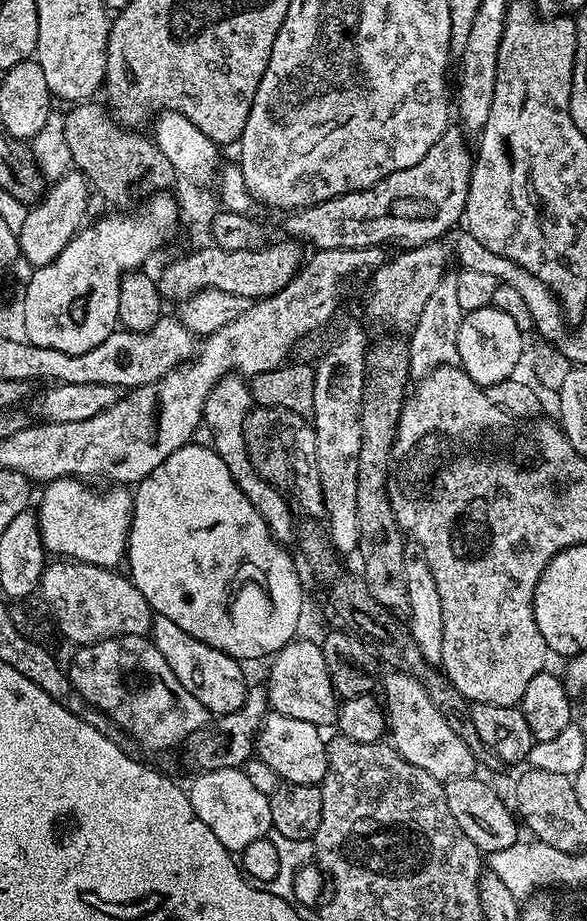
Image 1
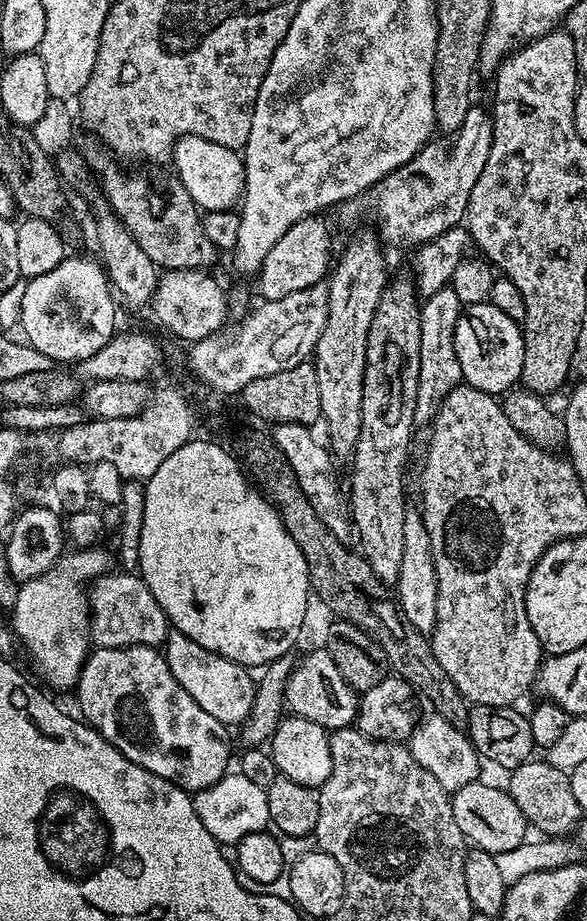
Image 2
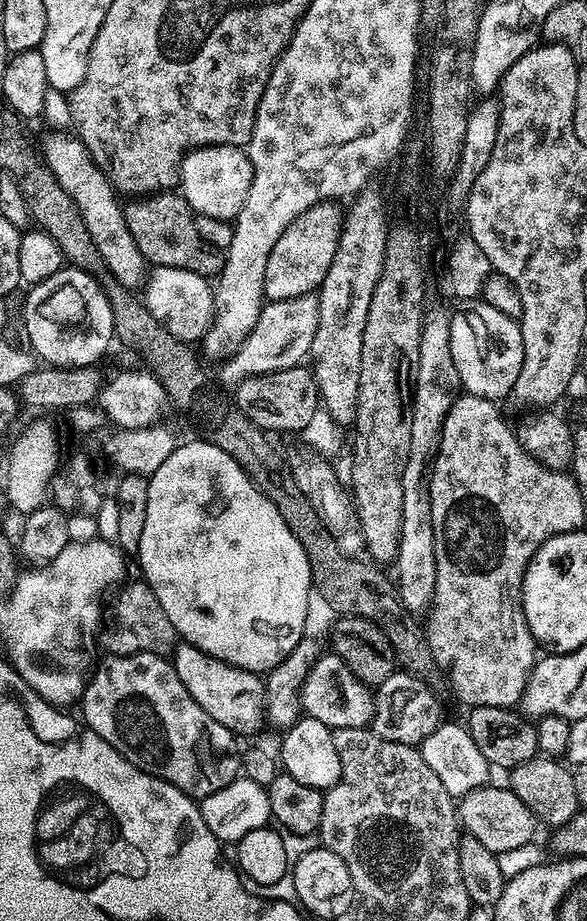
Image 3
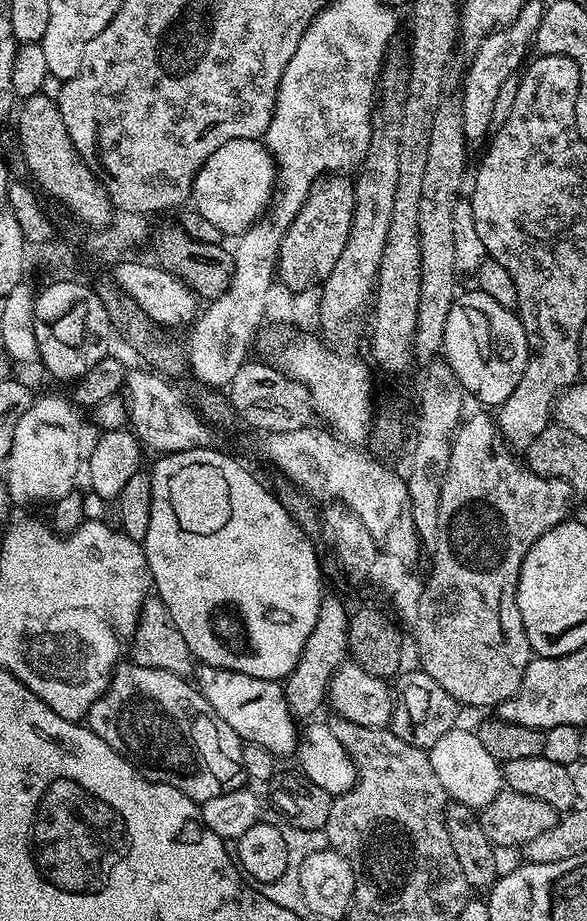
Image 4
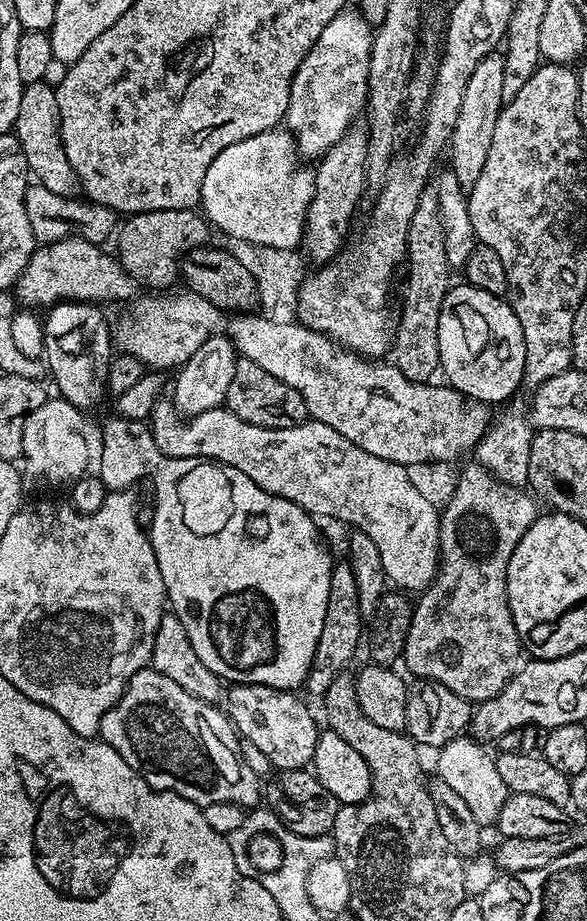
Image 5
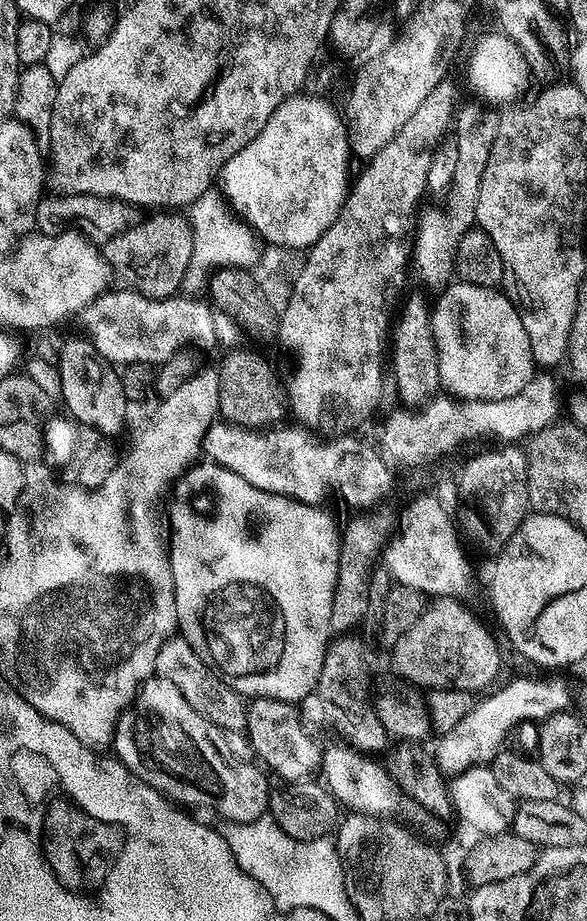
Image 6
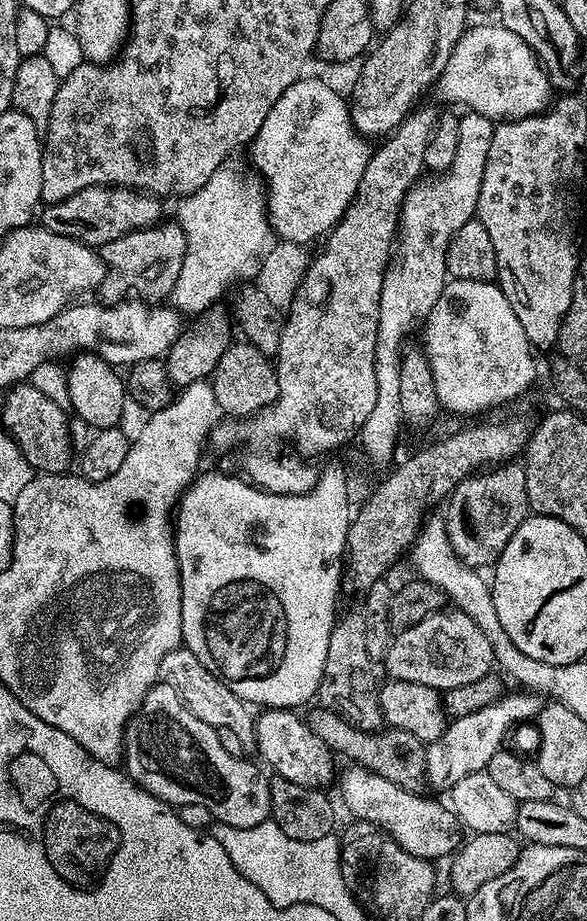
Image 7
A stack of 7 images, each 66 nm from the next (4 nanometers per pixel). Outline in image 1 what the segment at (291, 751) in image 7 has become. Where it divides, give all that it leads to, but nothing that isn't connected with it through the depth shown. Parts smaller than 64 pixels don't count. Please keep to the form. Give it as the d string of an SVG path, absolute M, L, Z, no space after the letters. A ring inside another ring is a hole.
M157 615L152 621L150 639L152 645L162 654L162 658L166 658L166 666L174 670L174 678L178 678L178 682L182 682L182 686L186 686L186 690L190 690L190 694L194 694L194 698L198 698L198 702L202 702L202 706L206 706L209 713L222 717L242 706L249 685L244 684L241 661L214 646L206 646L206 642L186 634L182 626L177 626L170 622L170 618L162 615Z

